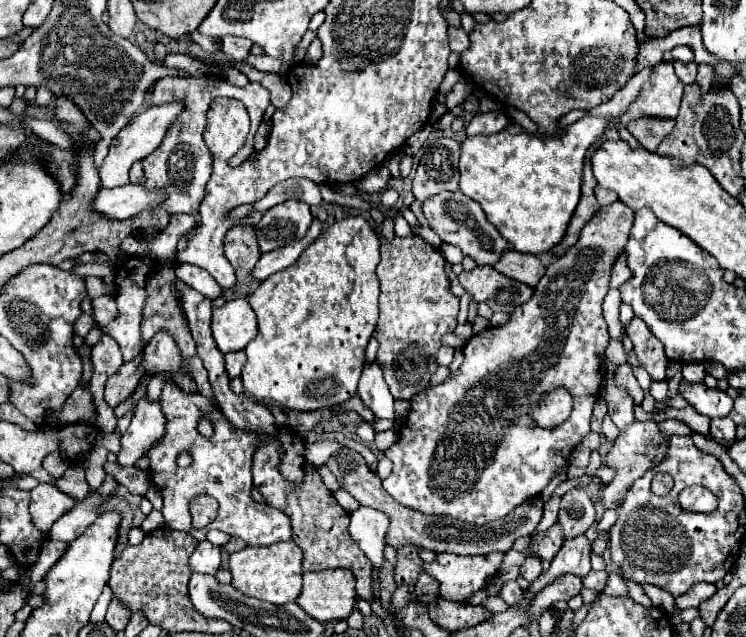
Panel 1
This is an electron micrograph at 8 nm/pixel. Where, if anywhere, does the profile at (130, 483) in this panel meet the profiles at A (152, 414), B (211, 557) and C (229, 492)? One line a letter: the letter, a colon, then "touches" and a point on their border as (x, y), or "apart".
A: touches (124, 466)
B: apart
C: touches (150, 477)

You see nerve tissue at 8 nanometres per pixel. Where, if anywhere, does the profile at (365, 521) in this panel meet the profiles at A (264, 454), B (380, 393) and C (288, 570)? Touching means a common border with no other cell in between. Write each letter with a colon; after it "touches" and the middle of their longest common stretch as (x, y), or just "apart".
A: touches (356, 542)
B: apart
C: apart

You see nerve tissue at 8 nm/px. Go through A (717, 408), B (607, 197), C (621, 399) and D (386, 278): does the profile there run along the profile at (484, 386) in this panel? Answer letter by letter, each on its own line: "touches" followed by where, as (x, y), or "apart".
A: apart
B: touches (609, 205)
C: touches (599, 389)
D: touches (418, 392)

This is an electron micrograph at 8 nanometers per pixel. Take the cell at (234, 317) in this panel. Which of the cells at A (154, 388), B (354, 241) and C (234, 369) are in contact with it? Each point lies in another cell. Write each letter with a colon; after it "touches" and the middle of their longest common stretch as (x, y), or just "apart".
A: apart
B: touches (255, 320)
C: touches (233, 351)

